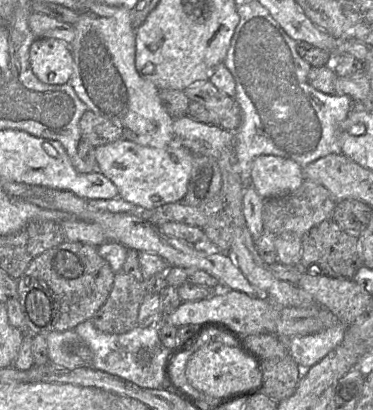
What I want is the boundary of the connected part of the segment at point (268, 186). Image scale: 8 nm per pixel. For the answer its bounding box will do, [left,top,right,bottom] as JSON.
[251,155,303,200]

